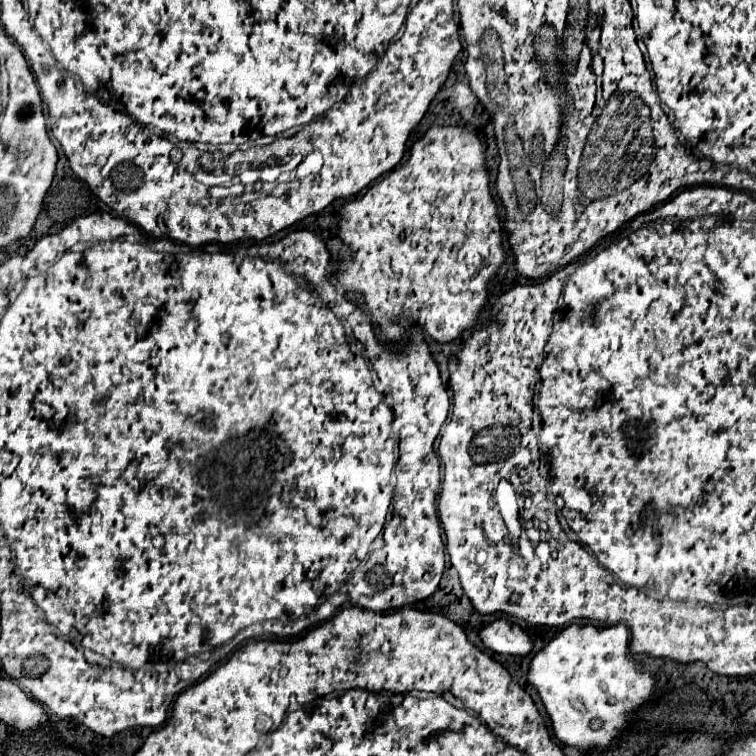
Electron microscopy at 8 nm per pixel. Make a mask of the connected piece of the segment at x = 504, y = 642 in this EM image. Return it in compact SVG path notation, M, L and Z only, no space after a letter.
M495 619L491 625L483 627L479 635L483 645L499 655L527 657L533 649L531 637L519 625L509 623L507 619Z

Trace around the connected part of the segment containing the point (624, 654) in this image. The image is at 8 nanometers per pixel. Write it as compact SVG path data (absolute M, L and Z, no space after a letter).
M569 625L535 655L529 667L529 683L537 687L551 715L555 737L565 745L579 747L583 753L607 747L625 727L627 715L647 701L655 687L653 677L629 655L625 625L607 629Z

